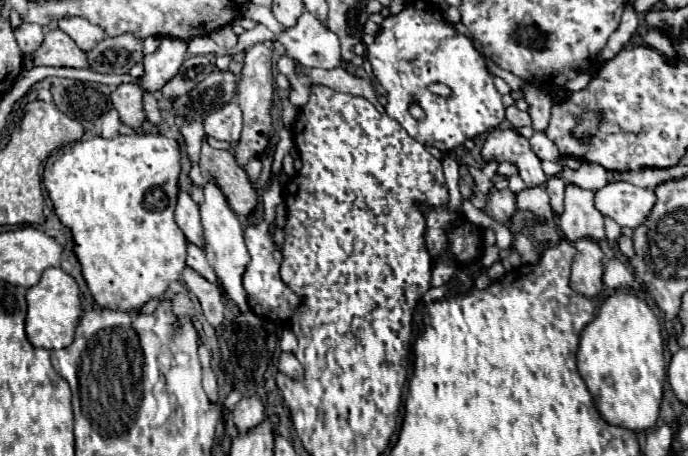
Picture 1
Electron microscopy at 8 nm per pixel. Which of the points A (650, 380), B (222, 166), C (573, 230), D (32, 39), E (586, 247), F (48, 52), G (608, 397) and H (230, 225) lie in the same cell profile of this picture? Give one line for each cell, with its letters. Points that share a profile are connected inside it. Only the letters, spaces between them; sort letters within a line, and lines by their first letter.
A G
B
C
D
E
F
H

